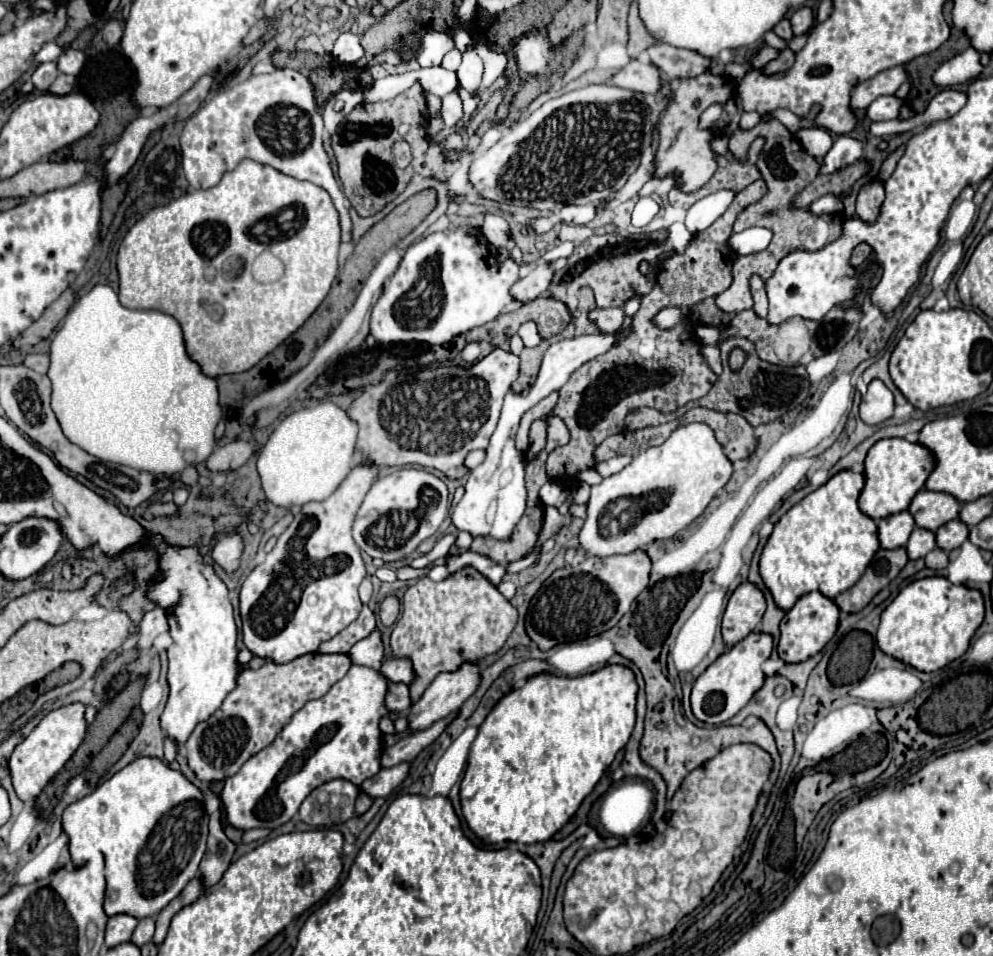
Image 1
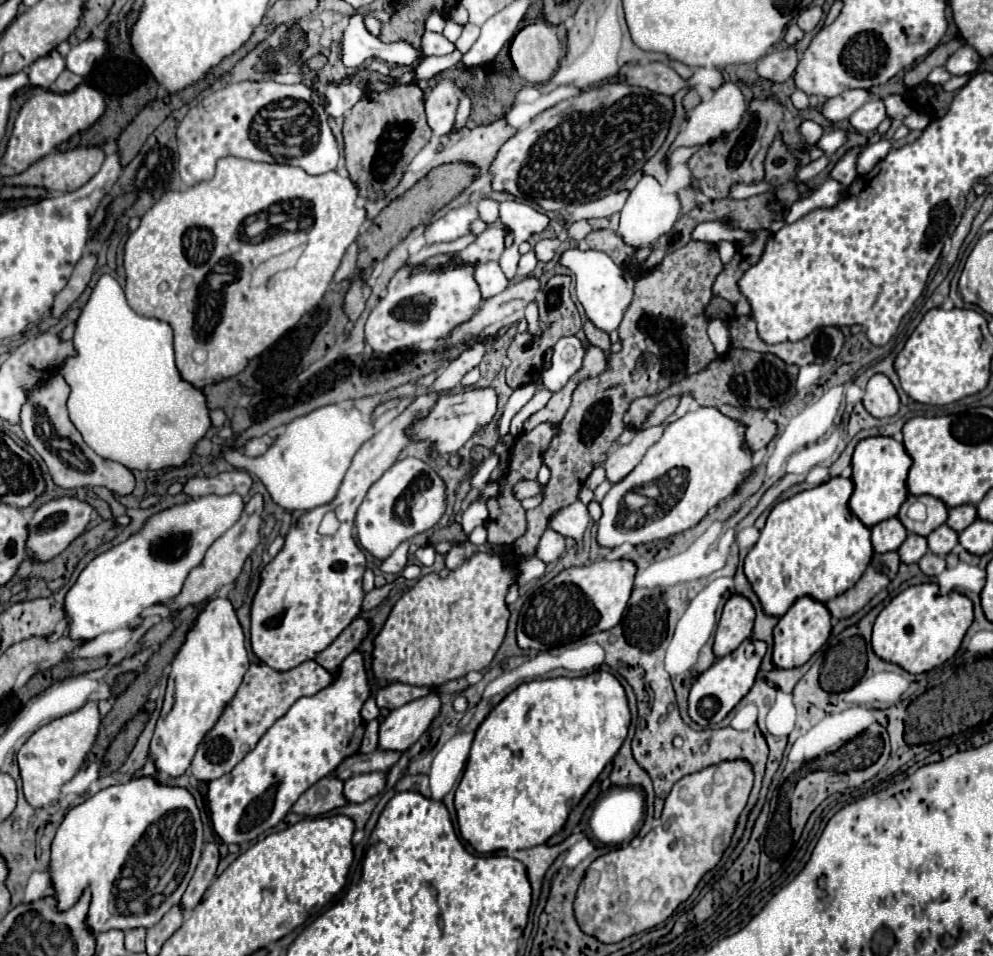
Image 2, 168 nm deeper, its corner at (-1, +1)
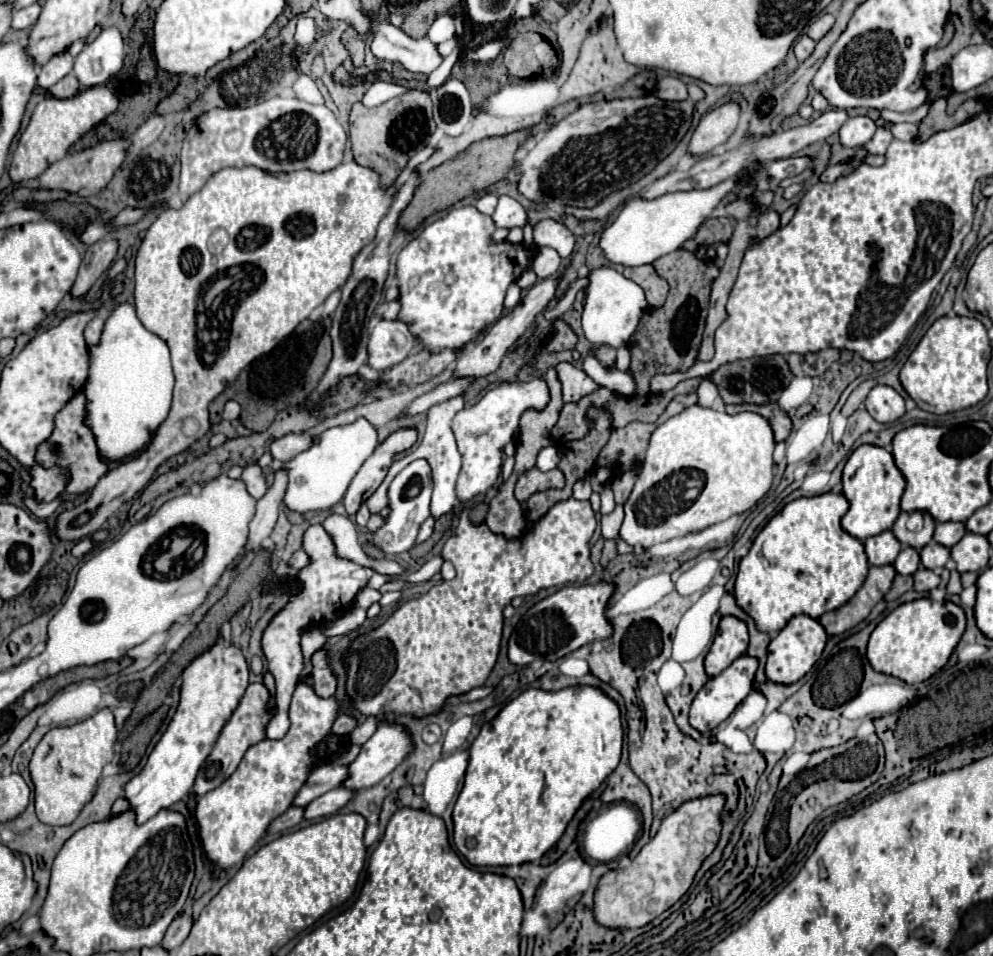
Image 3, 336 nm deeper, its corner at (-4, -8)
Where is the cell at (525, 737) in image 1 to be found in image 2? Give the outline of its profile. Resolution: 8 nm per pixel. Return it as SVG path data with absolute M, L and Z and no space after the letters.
M597 670L597 672L581 676L581 678L549 678L549 680L523 682L491 710L491 714L483 720L483 724L475 732L467 768L465 768L465 774L455 792L455 810L457 810L461 836L481 854L495 852L495 850L523 850L523 848L533 848L533 846L545 844L553 834L557 834L563 828L569 812L579 804L579 800L591 788L591 784L597 780L597 776L603 772L603 768L613 760L613 756L617 754L617 750L621 748L621 744L627 736L629 724L631 724L631 712L629 712L625 688L611 672Z

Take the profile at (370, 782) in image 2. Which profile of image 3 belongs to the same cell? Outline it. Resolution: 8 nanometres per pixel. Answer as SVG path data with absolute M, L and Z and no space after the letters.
M332 789L320 797L316 797L312 803L304 807L304 819L316 819L316 817L328 817L334 815L340 807L346 805L346 801L354 795L350 789Z

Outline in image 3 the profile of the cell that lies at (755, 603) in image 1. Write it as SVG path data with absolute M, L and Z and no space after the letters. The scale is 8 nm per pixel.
M722 617L714 643L704 659L704 669L708 677L720 675L734 659L746 653L748 629L746 623L736 617Z

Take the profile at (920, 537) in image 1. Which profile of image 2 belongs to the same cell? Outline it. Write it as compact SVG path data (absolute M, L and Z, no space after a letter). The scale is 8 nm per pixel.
M909 534L907 540L899 548L901 562L905 562L905 564L917 562L925 552L927 552L927 538L919 536L919 534Z

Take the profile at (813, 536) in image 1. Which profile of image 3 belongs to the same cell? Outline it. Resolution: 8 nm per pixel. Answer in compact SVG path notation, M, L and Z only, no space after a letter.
M824 493L818 497L802 497L790 501L756 535L750 551L738 563L734 597L738 607L754 619L760 631L776 635L796 615L808 615L812 619L818 619L820 615L844 605L860 589L868 573L868 557L864 553L864 545L840 527L840 519L846 511L848 501L844 495Z

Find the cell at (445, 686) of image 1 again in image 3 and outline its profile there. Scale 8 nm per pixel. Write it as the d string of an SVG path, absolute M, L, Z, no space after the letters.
M380 725L374 731L374 735L360 747L358 757L348 765L348 775L340 787L352 789L352 791L374 787L376 783L380 783L388 773L392 773L402 763L406 753L410 753L410 749L412 749L410 737L406 737L406 731L400 725Z

